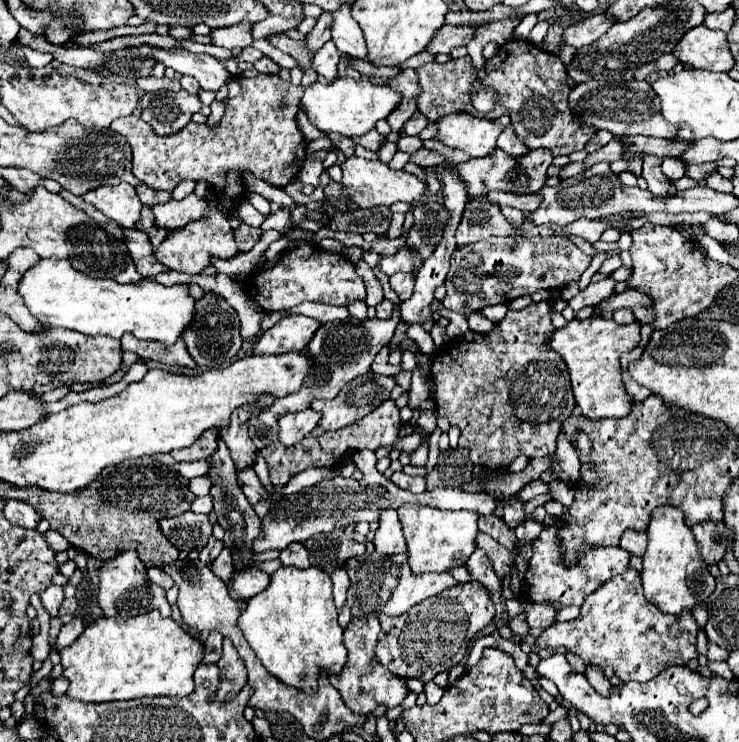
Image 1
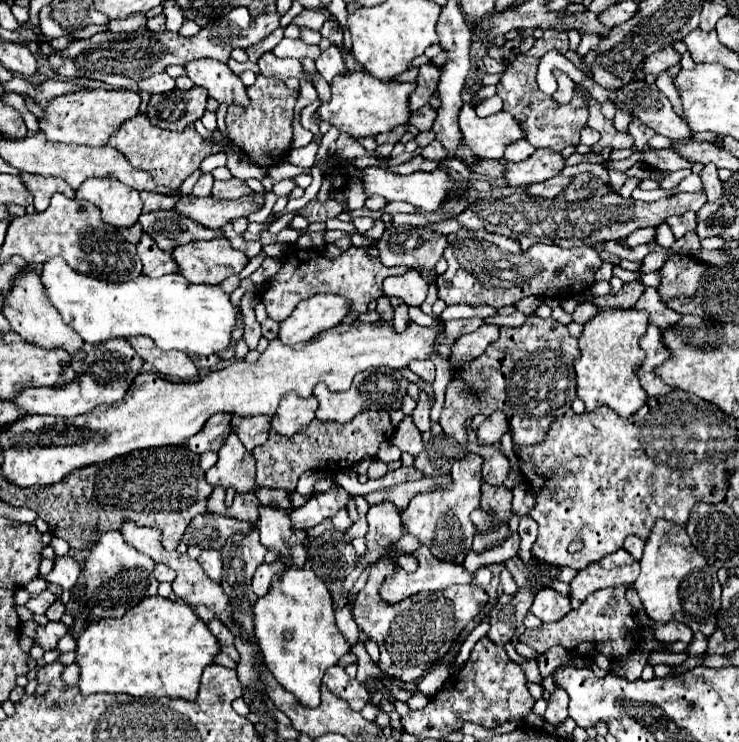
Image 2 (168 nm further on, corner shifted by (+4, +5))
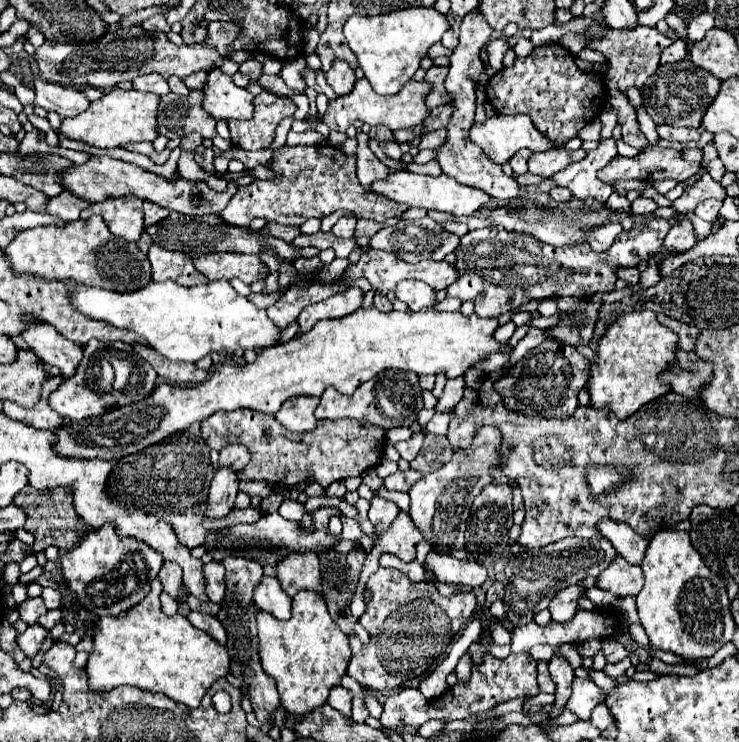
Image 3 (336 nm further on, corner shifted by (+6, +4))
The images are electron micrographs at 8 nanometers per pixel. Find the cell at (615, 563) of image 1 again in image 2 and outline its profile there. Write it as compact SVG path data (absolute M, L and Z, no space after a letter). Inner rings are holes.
M620 548L614 554L602 558L600 562L594 562L588 568L580 570L578 576L570 582L570 596L584 602L588 594L600 588L632 586L638 578L638 572L640 564L626 550Z

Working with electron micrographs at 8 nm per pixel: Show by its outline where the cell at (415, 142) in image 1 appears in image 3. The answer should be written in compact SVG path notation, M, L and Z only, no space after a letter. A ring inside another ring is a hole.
M436 129L428 135L424 135L418 147L420 149L438 149L444 143L444 139L446 139L446 129Z

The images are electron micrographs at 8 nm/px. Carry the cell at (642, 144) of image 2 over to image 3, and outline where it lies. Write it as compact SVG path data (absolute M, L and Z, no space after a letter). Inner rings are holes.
M596 21L584 33L592 35L588 41L588 49L600 51L610 65L606 73L606 87L618 89L624 95L630 87L636 87L640 93L644 93L644 85L652 77L652 73L656 73L656 69L660 67L660 51L672 43L656 27L644 27L644 25L636 25L632 29L612 29ZM598 33L604 33L604 35L598 35Z

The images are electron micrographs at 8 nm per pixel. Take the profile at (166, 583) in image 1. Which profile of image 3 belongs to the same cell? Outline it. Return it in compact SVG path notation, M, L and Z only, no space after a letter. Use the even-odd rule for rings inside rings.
M164 563L158 571L158 579L162 583L164 593L168 593L170 597L178 599L180 595L180 587L182 587L182 569L176 563Z

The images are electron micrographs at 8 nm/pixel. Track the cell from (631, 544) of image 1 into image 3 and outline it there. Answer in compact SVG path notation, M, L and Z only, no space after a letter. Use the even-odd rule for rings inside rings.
M604 519L600 523L600 533L604 533L606 539L610 539L610 543L614 545L614 549L628 561L628 563L642 563L648 539L640 537L638 533L634 533L628 525L618 523L618 521L608 521Z

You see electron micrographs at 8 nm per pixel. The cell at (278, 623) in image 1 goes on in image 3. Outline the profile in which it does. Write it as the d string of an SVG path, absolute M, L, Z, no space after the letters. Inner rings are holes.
M302 589L292 597L292 617L278 621L268 611L258 611L260 661L264 671L276 679L280 703L286 711L304 715L328 699L328 689L340 683L352 657L348 637L332 621L326 603L316 591Z

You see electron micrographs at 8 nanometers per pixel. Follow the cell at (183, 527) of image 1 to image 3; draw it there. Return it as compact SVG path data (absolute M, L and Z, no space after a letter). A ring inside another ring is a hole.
M334 507L316 509L312 529L302 529L302 523L286 521L278 513L270 513L270 515L262 515L260 521L250 525L248 523L232 525L232 527L220 529L218 533L208 533L204 547L214 561L222 561L224 557L248 557L258 561L260 565L270 565L272 561L276 561L276 557L280 557L280 553L288 553L288 549L312 549L320 555L336 543L336 539L328 535L328 521L332 515L336 515ZM216 535L218 535L218 541L216 541Z

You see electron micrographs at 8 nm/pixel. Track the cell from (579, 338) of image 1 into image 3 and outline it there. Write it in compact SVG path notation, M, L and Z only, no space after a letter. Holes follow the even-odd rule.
M632 311L616 319L606 333L598 339L596 357L598 361L590 363L590 375L586 391L590 395L592 407L606 407L618 419L628 419L648 401L654 401L670 391L670 387L658 381L658 373L674 363L678 335L668 327L660 325L656 313L652 311Z

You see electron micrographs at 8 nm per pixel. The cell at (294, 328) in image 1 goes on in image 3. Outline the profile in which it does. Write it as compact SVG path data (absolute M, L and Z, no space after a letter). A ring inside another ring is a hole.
M348 287L344 293L332 295L326 301L312 303L306 309L302 309L302 313L296 319L298 331L306 333L308 329L312 329L314 323L318 323L322 319L338 319L338 317L350 315L360 305L362 305L362 291L358 287Z

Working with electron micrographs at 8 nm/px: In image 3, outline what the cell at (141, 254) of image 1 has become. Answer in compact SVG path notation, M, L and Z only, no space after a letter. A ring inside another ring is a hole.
M152 245L148 251L148 259L152 265L152 281L172 279L184 287L208 283L208 279L194 269L192 259L184 257L184 253L166 251L158 245Z

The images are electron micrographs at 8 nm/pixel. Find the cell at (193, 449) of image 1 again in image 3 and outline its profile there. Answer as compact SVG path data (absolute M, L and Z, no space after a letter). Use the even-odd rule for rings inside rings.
M236 409L232 413L214 413L212 417L204 419L202 421L202 439L208 445L208 449L216 449L216 451L220 451L224 445L228 445L232 441L244 443L250 449L252 459L242 469L240 477L244 481L272 481L272 483L280 483L284 487L296 485L296 483L304 481L308 475L312 475L314 481L320 483L322 487L328 487L332 481L342 481L352 475L362 475L366 469L370 469L378 463L382 449L384 449L384 429L370 425L368 421L358 421L358 419L340 419L336 423L320 421L320 425L316 429L306 431L302 435L302 433L290 433L276 419L272 419L272 415L252 413L250 409Z

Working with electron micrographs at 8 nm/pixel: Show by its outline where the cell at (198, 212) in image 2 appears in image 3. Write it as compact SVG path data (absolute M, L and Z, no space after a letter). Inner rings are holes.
M282 145L274 151L272 165L278 179L238 187L228 207L220 211L222 221L236 227L248 227L254 217L264 217L266 221L276 221L280 225L300 227L310 217L322 219L338 209L346 209L356 213L356 217L384 223L408 209L406 205L394 203L372 191L364 191L356 177L356 157L348 157L330 145Z

